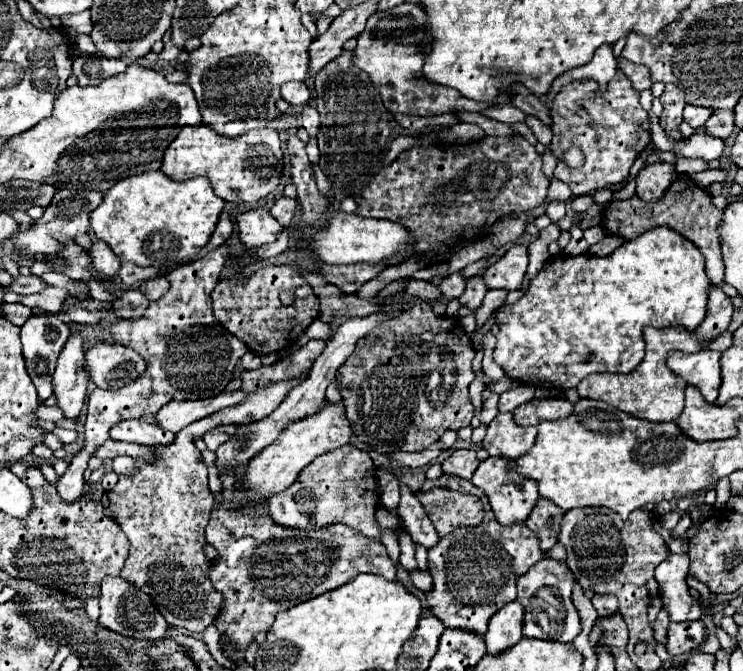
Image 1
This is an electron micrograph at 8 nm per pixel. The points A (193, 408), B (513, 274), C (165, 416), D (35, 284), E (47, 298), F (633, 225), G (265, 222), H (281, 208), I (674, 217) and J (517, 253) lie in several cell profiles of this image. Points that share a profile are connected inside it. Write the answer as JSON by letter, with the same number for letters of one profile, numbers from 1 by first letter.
{"A":1,"B":2,"C":1,"D":3,"E":4,"F":5,"G":6,"H":7,"I":5,"J":2}

